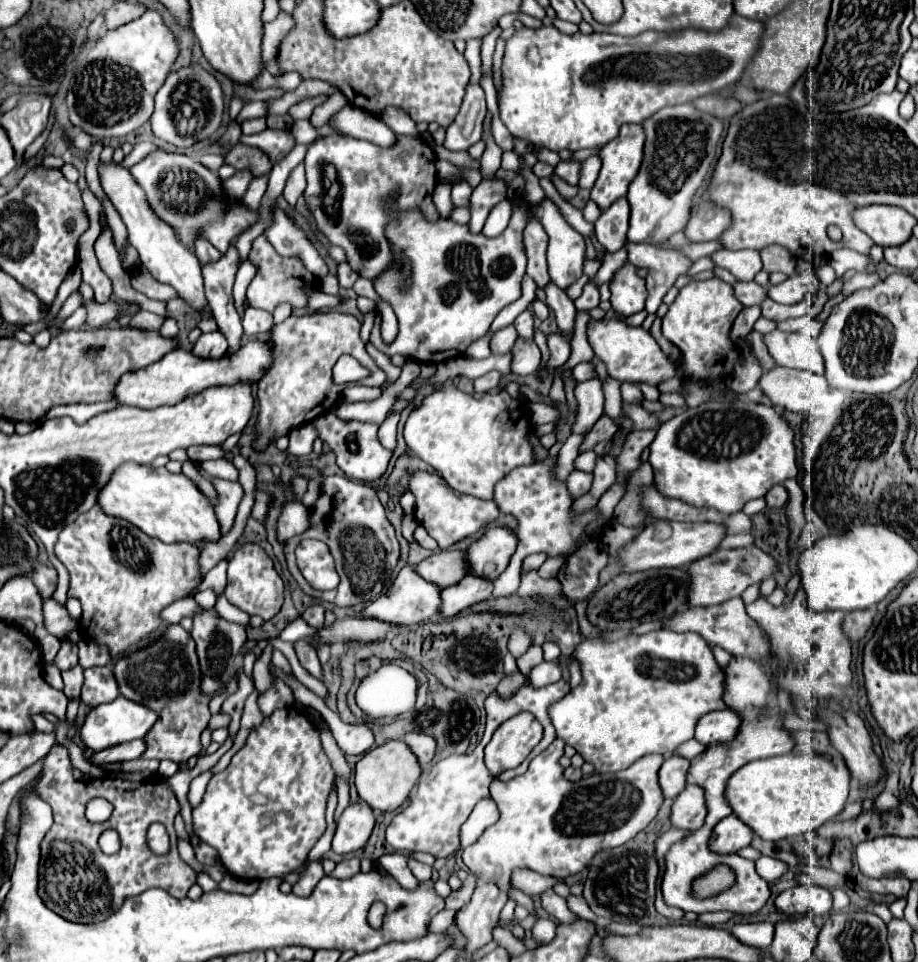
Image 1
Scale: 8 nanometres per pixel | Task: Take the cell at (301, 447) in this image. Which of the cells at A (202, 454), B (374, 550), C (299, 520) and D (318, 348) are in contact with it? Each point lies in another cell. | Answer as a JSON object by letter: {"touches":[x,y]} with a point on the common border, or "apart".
{"A":"apart","B":"apart","C":"apart","D":{"touches":[299,425]}}

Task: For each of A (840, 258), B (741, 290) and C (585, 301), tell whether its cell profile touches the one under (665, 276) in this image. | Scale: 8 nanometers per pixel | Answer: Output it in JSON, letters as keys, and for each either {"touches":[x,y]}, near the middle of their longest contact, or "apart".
{"A":"apart","B":"apart","C":"apart"}

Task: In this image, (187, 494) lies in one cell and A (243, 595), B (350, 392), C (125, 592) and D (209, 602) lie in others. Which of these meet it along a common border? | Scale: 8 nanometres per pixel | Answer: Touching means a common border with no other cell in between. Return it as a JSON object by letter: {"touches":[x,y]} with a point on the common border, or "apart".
{"A":"apart","B":"apart","C":{"touches":[141,529]},"D":"apart"}

